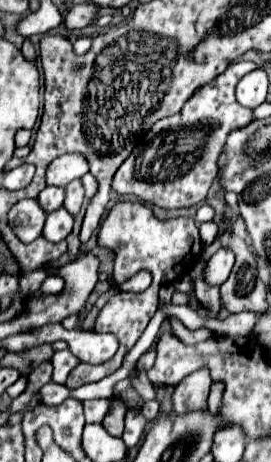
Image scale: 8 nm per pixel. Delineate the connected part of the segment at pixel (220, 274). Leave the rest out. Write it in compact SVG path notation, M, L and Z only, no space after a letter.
M219 249L207 263L205 263L205 269L203 269L203 279L209 283L209 285L221 285L225 283L225 279L229 277L229 271L233 269L235 265L235 255L233 251L229 249Z

